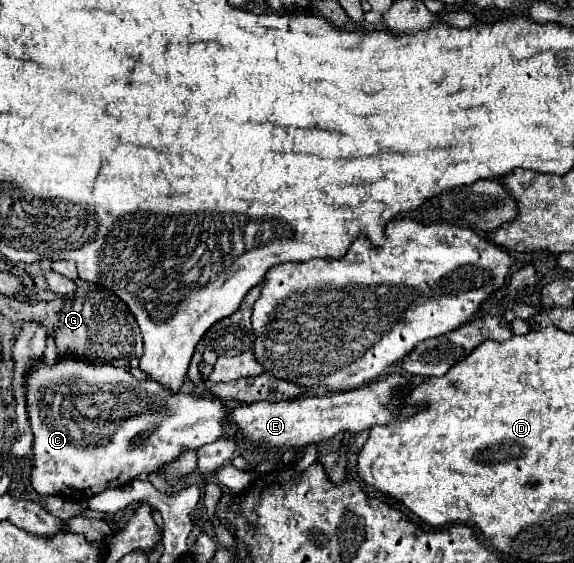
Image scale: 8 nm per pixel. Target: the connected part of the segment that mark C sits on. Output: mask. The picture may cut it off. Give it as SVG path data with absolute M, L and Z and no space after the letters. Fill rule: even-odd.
M72 356L62 358L54 366L40 364L32 370L26 380L26 402L28 416L34 432L34 458L32 458L32 486L40 494L72 496L78 500L88 500L106 488L118 488L140 474L152 474L162 464L176 460L184 448L200 448L208 442L220 438L226 430L220 426L222 416L230 414L220 398L194 398L190 394L178 392L168 394L162 386L152 380L136 380L126 368L116 368L108 364L88 364ZM154 430L154 434L138 448L128 446L130 440L144 432Z

